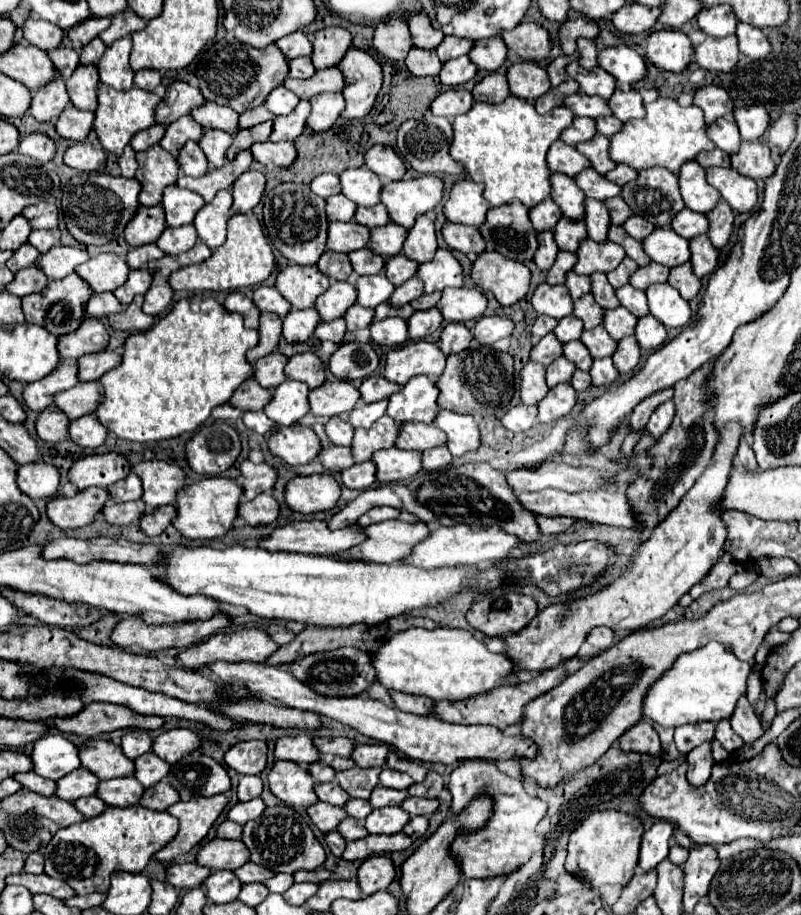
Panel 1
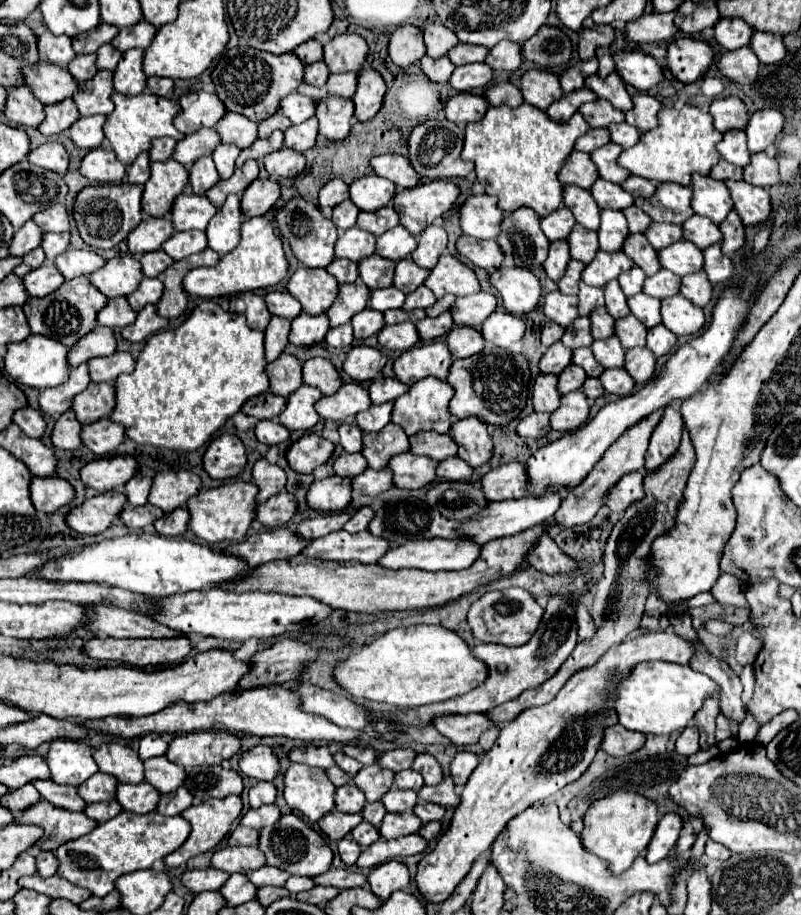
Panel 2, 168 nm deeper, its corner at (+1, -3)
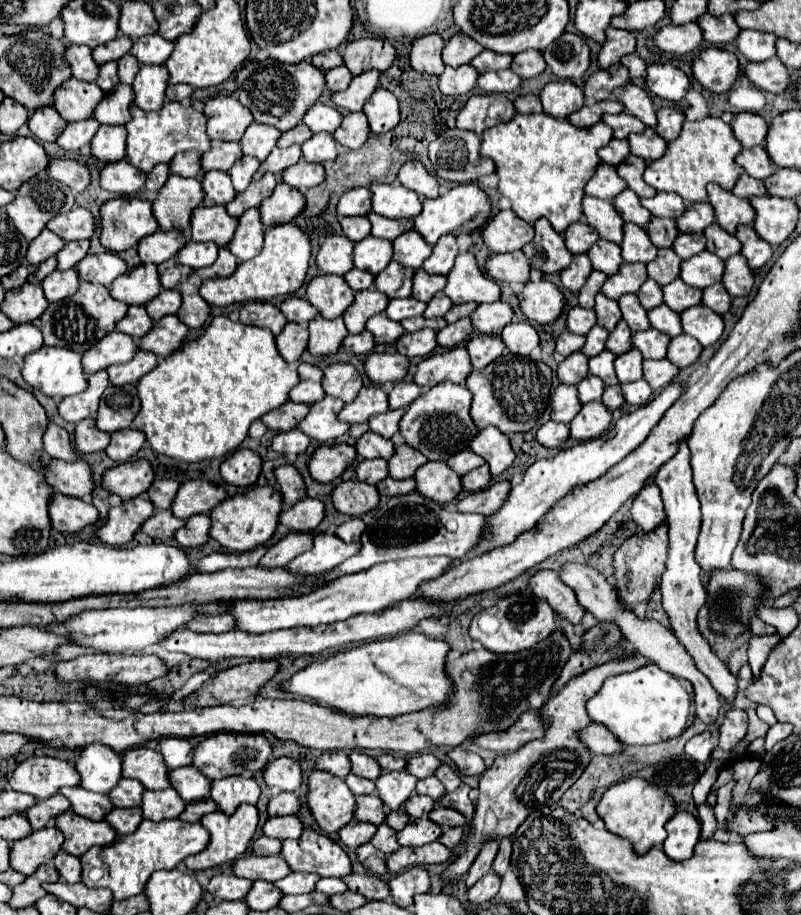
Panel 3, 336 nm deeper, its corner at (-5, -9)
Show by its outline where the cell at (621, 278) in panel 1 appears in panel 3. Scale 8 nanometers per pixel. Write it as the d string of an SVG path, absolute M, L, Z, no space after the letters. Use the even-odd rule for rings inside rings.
M647 278L647 280L643 282L643 286L639 288L639 292L637 292L637 298L639 298L639 302L641 302L647 310L651 310L651 308L655 308L655 306L659 306L659 304L663 302L661 286L659 286L655 280Z

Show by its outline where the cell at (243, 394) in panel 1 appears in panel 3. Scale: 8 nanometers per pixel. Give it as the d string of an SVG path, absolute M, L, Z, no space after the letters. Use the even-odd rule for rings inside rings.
M287 402L283 404L283 408L277 408L275 412L267 412L267 416L263 416L263 424L275 432L287 432L293 430L297 426L299 420L303 420L309 412L307 404L297 404L297 402Z

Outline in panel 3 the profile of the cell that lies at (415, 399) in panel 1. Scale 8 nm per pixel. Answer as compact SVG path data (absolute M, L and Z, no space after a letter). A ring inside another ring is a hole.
M437 384L409 404L407 412L401 418L401 436L429 460L447 460L453 452L467 448L479 432L469 416L469 404L471 392L463 384Z

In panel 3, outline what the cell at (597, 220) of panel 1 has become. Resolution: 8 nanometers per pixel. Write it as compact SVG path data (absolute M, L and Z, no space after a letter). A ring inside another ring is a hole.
M623 224L621 256L625 262L643 262L647 264L657 254L657 248L649 242L649 236L643 228L635 224Z

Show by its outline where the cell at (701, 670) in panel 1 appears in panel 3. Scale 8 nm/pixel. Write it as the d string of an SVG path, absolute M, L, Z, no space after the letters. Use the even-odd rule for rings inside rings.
M647 664L633 672L623 672L605 680L603 688L587 702L593 722L605 724L623 744L657 744L681 736L687 728L693 684L663 672L657 664Z

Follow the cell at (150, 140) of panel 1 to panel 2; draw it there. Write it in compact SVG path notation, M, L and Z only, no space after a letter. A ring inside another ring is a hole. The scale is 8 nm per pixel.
M159 138L157 142L153 142L153 150L149 150L151 160L161 160L161 162L169 160L173 156L175 144L177 144L177 140L173 140L173 138Z

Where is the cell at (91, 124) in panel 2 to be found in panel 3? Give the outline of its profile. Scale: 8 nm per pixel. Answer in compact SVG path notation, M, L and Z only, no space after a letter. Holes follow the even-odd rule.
M99 126L99 132L91 140L91 154L101 162L117 162L125 156L125 126Z

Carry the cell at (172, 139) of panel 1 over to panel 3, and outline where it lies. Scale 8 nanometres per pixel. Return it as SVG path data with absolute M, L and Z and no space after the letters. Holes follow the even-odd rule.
M215 142L209 152L203 154L203 170L209 172L209 170L229 170L237 158L241 158L241 146L239 142L235 144L219 144Z

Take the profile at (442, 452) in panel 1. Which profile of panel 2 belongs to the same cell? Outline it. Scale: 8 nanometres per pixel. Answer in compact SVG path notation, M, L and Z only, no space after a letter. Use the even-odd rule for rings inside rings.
M447 458L437 466L437 478L443 482L465 482L473 476L473 468L461 458Z

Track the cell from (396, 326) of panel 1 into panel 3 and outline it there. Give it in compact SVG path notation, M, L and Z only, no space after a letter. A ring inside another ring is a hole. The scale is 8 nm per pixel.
M419 330L405 334L397 340L397 352L407 358L423 358L429 356L437 346L435 330ZM417 354L417 356L415 356Z

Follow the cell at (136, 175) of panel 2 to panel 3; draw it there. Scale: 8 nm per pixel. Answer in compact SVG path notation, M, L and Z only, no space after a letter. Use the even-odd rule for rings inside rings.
M157 164L149 174L147 174L147 184L145 188L149 192L157 192L165 182L167 182L167 176L169 176L169 166L167 164Z

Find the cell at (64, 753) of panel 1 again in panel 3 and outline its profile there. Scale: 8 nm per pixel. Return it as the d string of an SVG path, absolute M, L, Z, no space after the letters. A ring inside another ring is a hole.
M91 744L79 752L75 770L81 776L81 788L107 794L121 778L121 756L107 746Z

